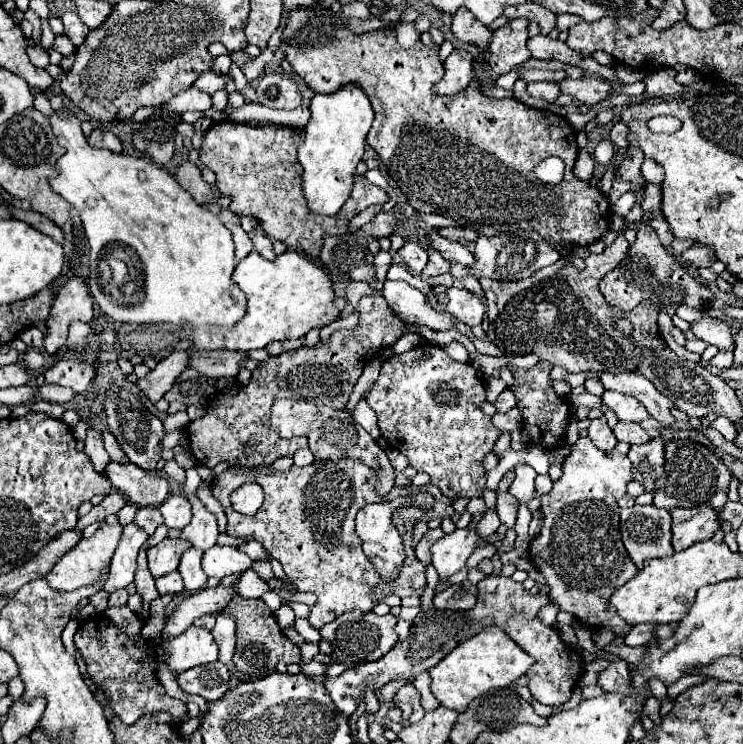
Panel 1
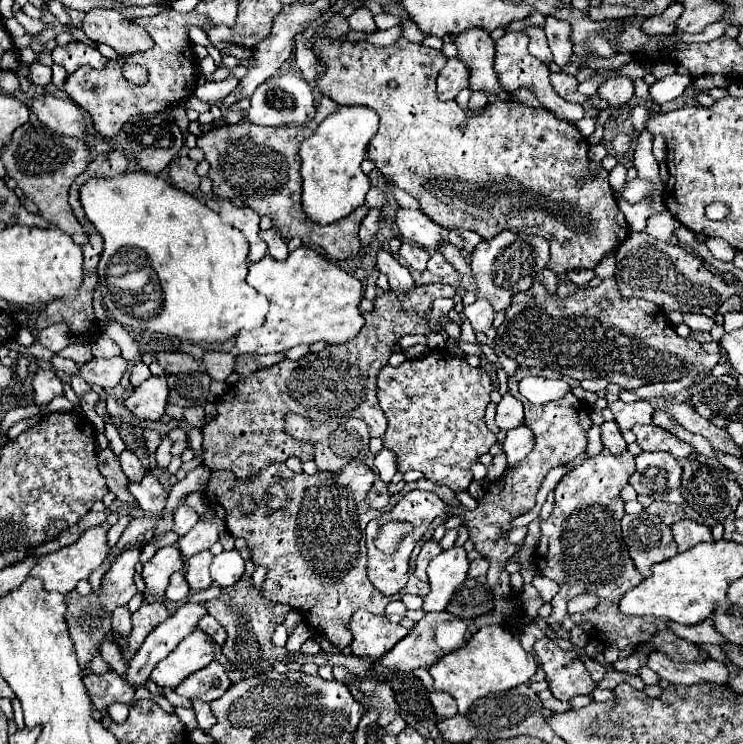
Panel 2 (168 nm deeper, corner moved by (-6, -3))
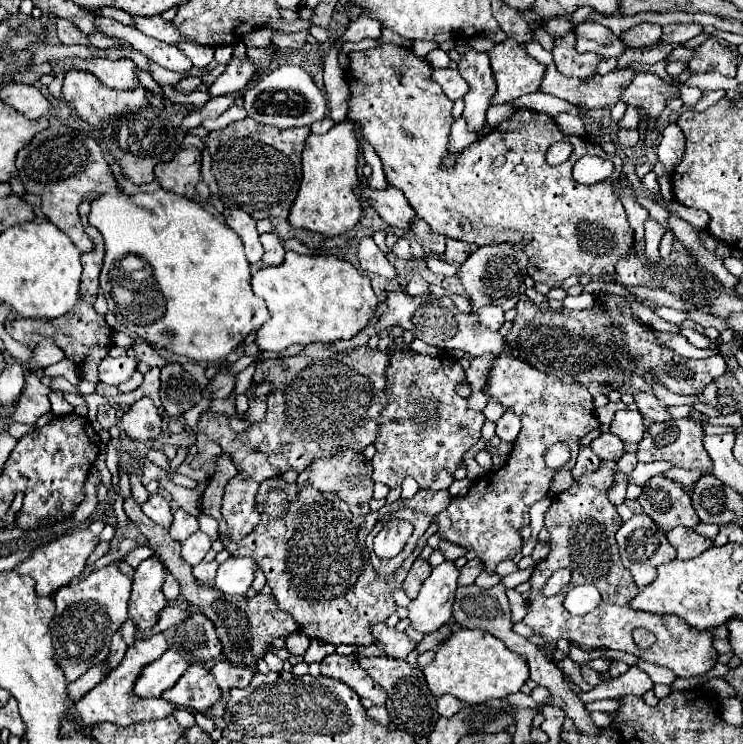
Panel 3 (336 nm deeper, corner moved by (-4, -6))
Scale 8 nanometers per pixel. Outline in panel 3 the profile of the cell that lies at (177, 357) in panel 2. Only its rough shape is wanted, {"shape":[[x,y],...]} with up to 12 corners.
{"shape":[[141,338],[133,342],[133,352],[141,362],[163,368],[167,360],[161,358]]}

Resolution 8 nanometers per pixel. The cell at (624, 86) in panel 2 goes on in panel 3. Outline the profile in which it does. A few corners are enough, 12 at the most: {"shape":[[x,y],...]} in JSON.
{"shape":[[651,72],[635,74],[621,90],[627,106],[657,118],[677,88]]}

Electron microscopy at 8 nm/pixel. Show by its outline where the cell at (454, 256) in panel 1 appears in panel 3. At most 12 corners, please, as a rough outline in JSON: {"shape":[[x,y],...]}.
{"shape":[[359,188],[379,216],[393,228],[407,232],[415,210],[403,192]]}

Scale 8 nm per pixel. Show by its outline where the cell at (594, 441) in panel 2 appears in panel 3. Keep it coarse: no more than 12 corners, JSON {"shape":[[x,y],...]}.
{"shape":[[581,446],[573,476],[593,472],[599,456],[591,446]]}

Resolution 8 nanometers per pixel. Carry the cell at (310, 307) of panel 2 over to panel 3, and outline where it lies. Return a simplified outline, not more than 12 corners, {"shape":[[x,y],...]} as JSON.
{"shape":[[287,252],[251,274],[263,352],[349,340],[375,312],[335,254]]}

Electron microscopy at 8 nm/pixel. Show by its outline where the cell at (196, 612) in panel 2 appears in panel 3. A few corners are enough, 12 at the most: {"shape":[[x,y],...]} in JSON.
{"shape":[[165,634],[137,640],[123,662],[77,702],[81,724],[129,726],[175,710],[133,692],[167,650]]}

